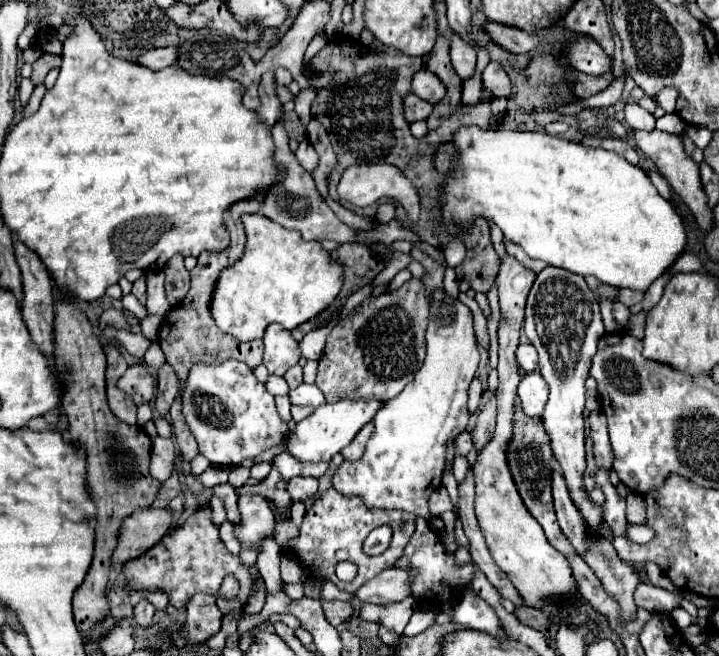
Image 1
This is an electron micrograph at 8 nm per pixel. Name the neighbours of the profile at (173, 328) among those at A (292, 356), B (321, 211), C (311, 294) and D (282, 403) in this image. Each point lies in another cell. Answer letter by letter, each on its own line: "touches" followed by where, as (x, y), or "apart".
A: touches (262, 351)
B: touches (261, 205)
C: touches (219, 278)
D: apart

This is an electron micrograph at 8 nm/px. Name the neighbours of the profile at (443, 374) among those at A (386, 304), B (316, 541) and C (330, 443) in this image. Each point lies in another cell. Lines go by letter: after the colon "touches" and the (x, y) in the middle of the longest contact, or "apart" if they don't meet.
A: touches (425, 352)
B: touches (364, 503)
C: touches (378, 411)

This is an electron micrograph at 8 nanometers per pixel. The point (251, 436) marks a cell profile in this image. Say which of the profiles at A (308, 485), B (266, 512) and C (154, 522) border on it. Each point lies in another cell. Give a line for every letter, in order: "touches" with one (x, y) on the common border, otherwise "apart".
A: apart
B: apart
C: apart

